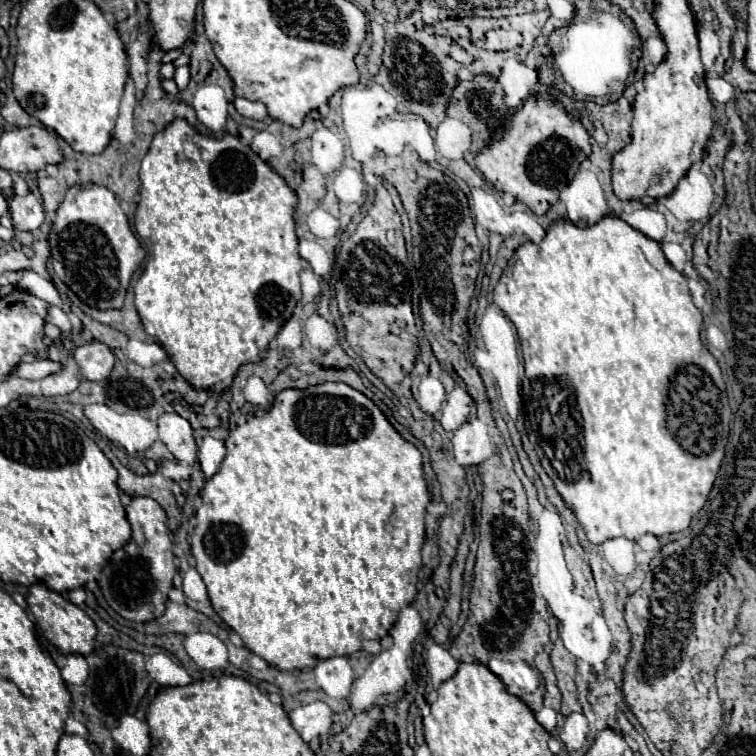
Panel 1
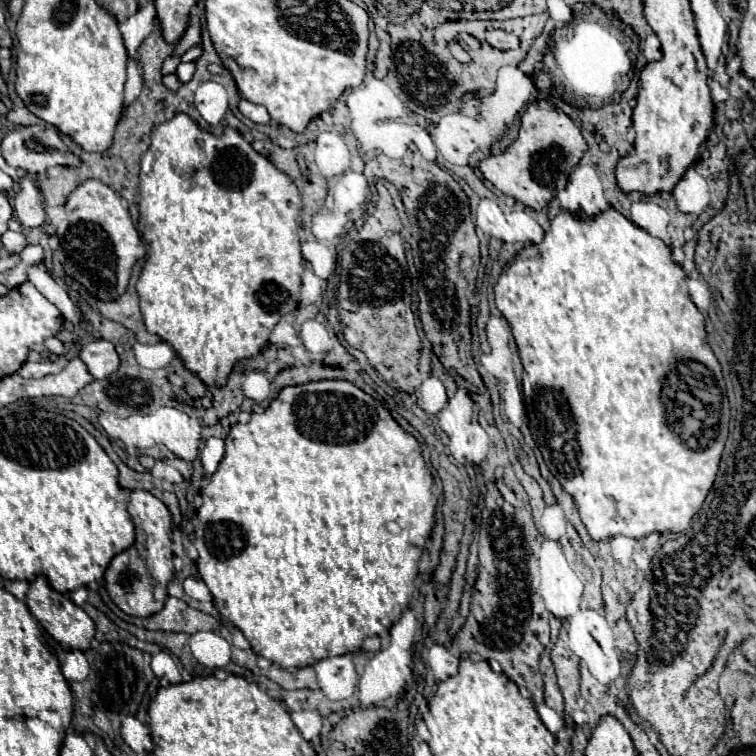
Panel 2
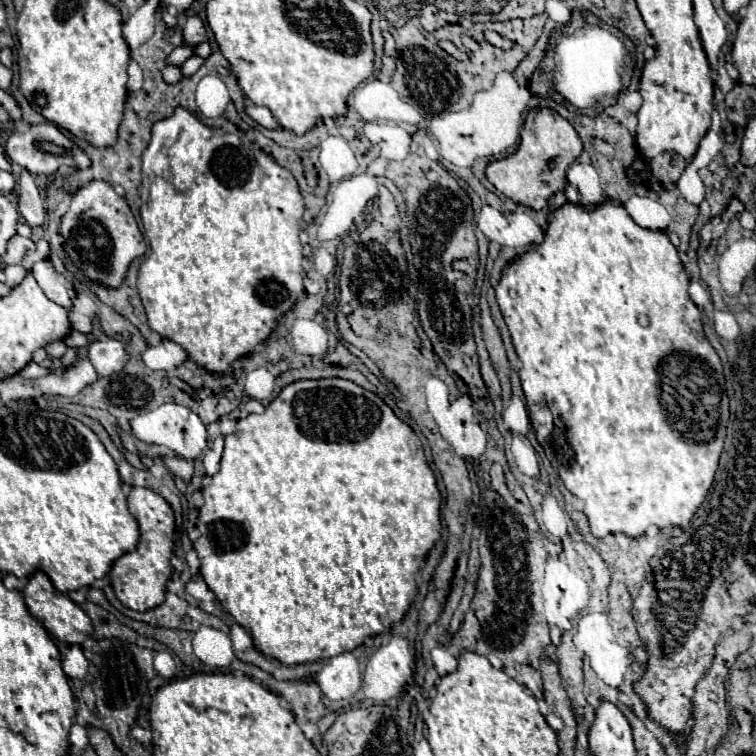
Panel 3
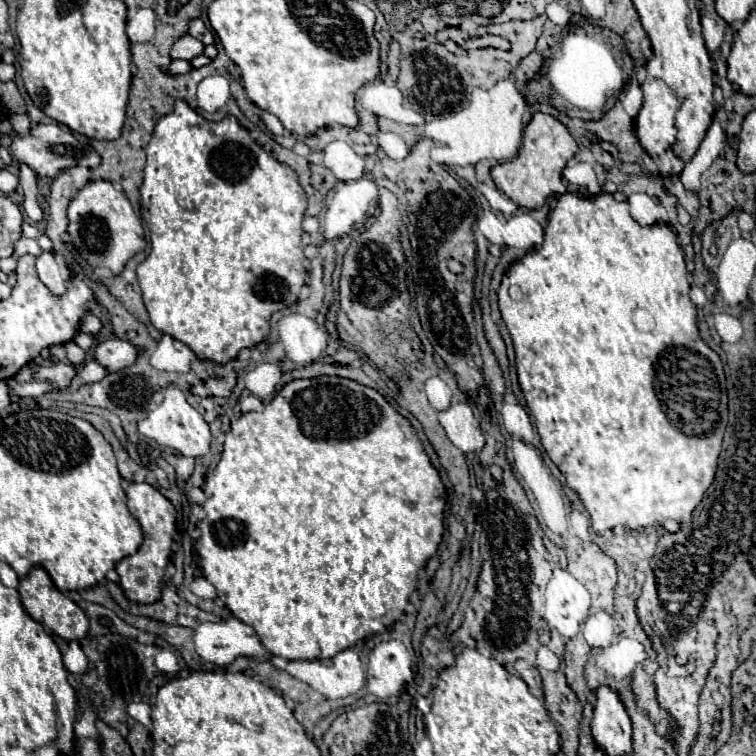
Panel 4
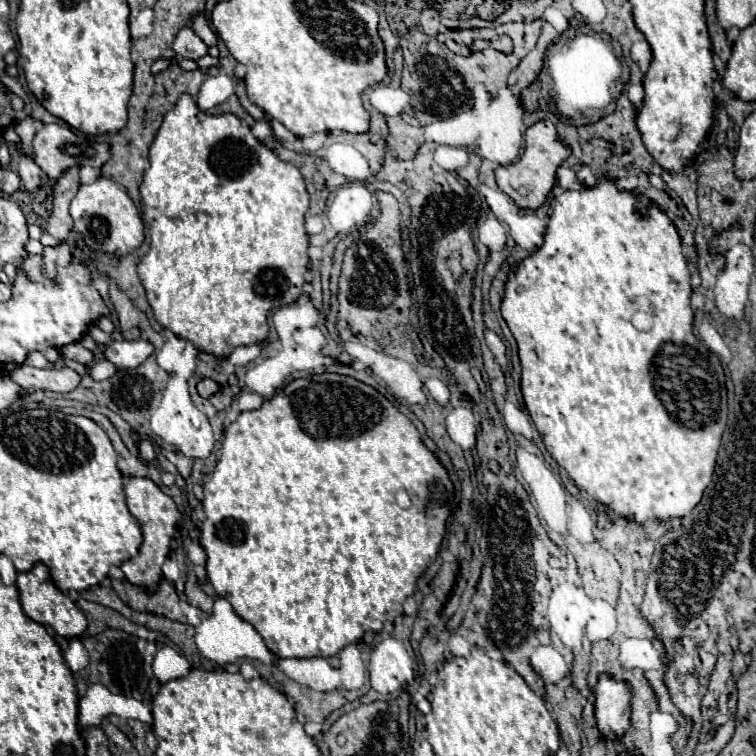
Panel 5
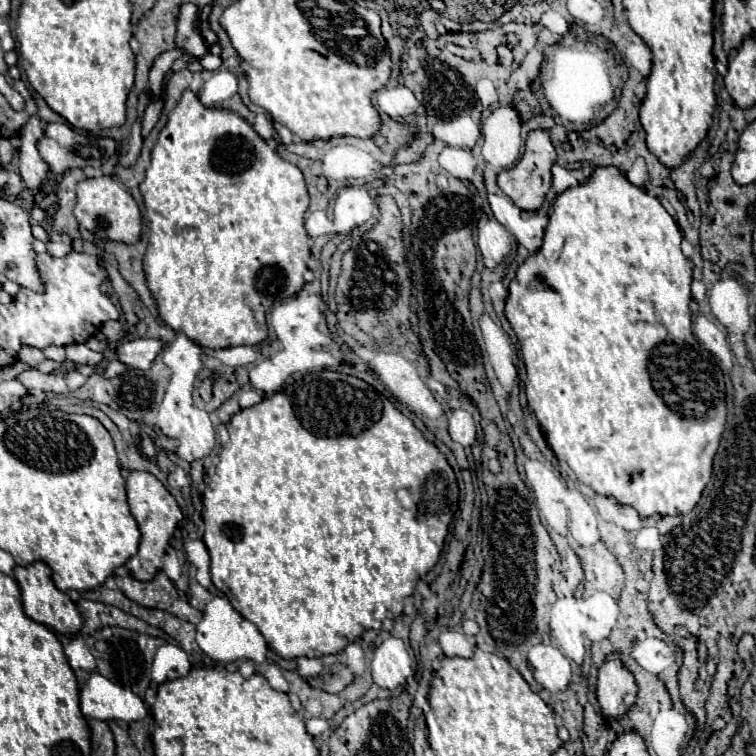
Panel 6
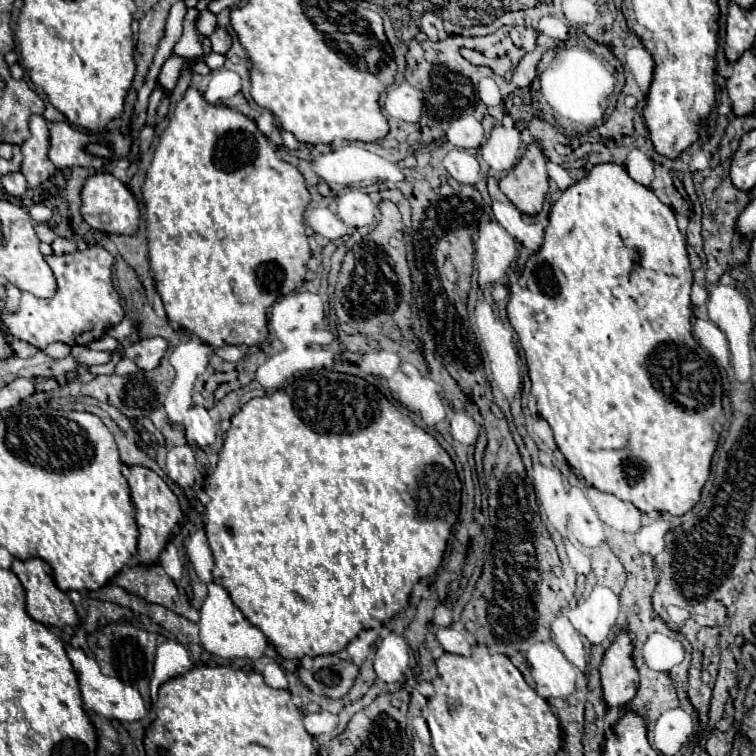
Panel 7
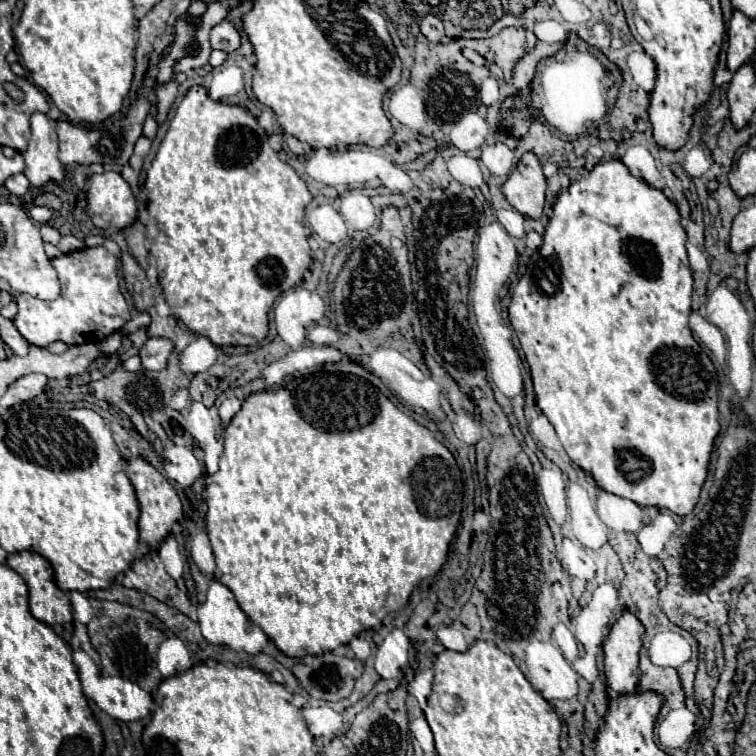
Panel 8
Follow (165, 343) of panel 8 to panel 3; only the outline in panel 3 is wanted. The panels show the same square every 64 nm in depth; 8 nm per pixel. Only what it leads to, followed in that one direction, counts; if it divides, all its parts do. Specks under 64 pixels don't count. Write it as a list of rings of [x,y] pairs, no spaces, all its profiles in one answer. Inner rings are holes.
[[[104,340],[104,342],[92,342],[88,346],[88,360],[96,368],[98,376],[110,376],[114,372],[120,372],[126,364],[128,356],[124,350],[124,344],[118,340]]]

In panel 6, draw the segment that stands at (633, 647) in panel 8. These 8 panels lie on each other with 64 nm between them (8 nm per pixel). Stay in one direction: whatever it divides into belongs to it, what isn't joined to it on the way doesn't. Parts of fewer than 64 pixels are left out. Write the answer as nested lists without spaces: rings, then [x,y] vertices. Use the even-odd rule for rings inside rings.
[[[608,656],[598,670],[596,698],[606,720],[620,720],[632,708],[636,700],[636,682],[634,676],[622,668],[618,656]]]

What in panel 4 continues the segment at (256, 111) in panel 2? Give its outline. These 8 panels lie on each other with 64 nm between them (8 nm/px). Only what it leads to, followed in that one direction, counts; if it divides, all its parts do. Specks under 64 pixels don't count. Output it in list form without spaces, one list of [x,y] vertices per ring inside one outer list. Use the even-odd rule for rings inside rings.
[[[258,110],[258,116],[260,116],[260,120],[266,124],[266,128],[268,128],[272,134],[284,134],[284,132],[286,132],[284,126],[280,124],[280,120],[278,120],[274,114],[270,114],[270,112],[266,112],[266,110]]]

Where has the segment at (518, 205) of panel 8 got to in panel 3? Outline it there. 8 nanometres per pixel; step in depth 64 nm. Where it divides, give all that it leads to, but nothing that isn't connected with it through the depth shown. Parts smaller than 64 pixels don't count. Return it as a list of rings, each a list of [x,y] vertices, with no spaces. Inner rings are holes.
[[[532,108],[522,126],[518,150],[508,158],[490,162],[486,166],[486,176],[498,192],[508,196],[516,204],[542,210],[548,204],[550,196],[564,190],[566,170],[580,156],[582,148],[584,146],[580,142],[580,136],[566,118],[550,108]]]

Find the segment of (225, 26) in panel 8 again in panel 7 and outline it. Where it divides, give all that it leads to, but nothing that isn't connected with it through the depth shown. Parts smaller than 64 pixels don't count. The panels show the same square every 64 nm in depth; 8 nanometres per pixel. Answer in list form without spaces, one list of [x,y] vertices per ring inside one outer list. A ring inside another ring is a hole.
[[[212,36],[212,52],[218,52],[218,54],[226,54],[228,48],[230,48],[230,36]]]

